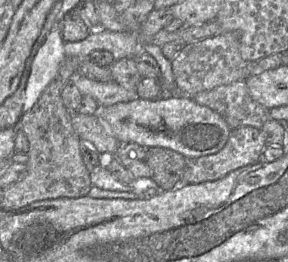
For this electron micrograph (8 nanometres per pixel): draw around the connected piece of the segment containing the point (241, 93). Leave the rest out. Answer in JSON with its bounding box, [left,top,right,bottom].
[191,79,271,129]

